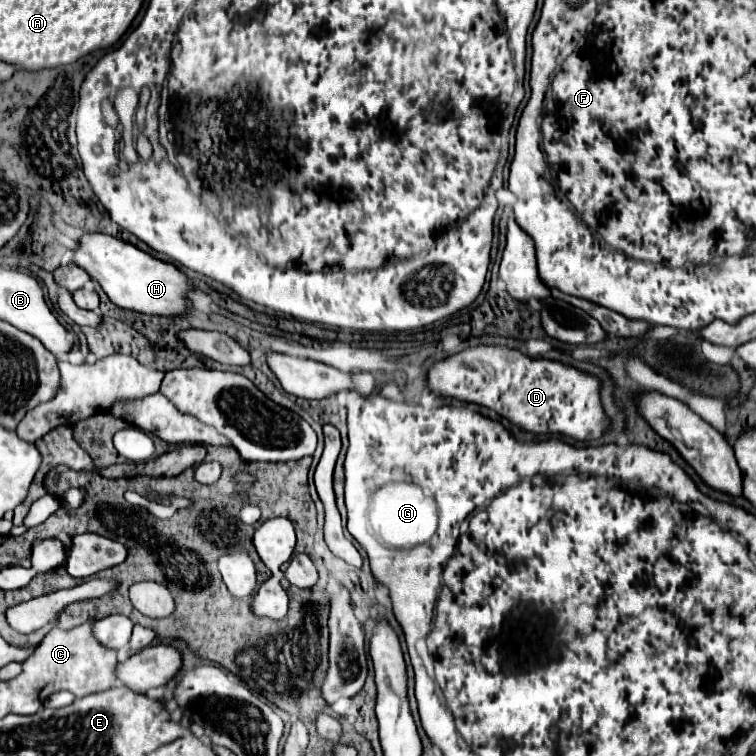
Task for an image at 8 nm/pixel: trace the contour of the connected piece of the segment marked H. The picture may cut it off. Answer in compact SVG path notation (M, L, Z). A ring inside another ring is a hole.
M85 233L79 241L75 263L103 287L107 297L117 307L163 317L181 317L189 313L189 277L175 265L159 261L131 243L125 243L111 235Z

